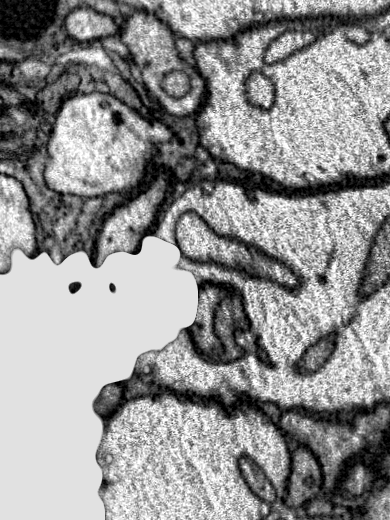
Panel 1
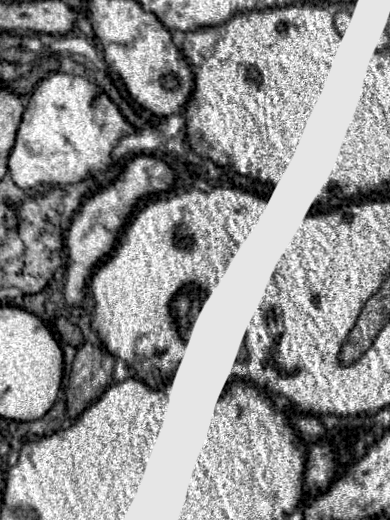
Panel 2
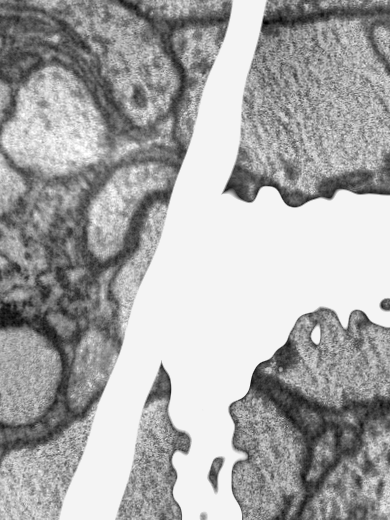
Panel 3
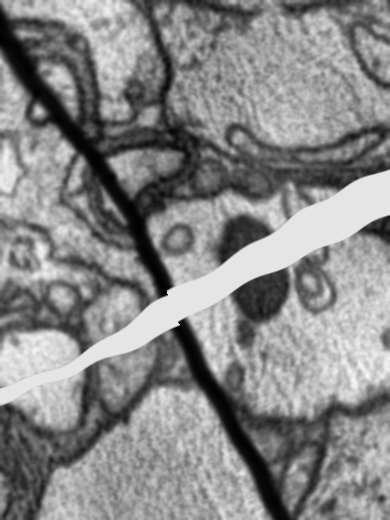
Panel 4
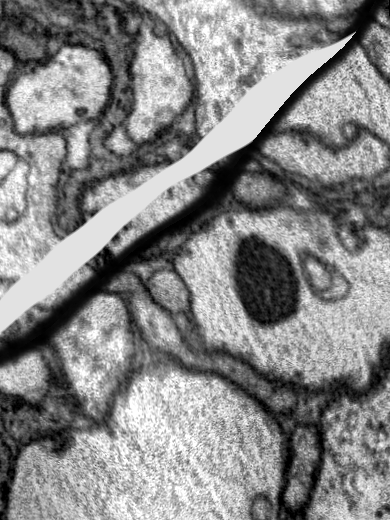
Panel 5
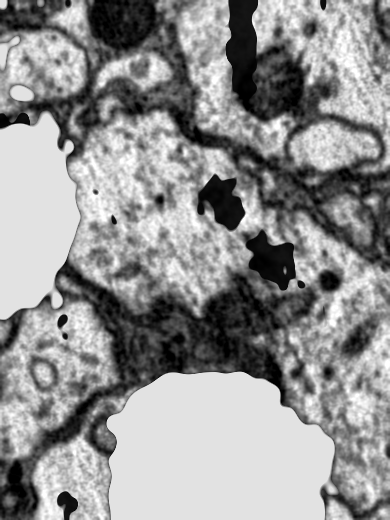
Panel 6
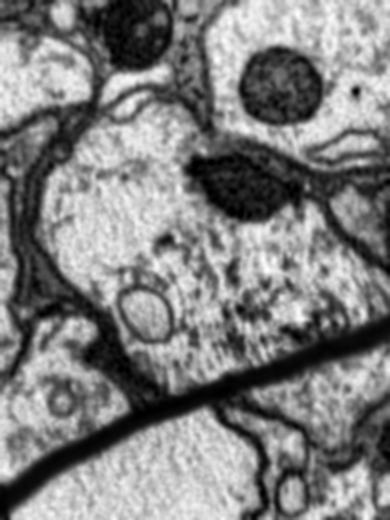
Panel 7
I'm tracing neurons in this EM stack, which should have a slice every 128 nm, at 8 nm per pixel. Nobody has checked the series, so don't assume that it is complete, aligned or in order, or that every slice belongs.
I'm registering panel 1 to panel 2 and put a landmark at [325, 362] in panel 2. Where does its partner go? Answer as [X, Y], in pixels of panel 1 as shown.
[309, 355]

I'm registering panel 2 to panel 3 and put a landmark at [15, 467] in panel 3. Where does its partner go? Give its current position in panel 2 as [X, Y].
[27, 468]

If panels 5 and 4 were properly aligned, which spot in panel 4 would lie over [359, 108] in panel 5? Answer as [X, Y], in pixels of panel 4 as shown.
[350, 110]

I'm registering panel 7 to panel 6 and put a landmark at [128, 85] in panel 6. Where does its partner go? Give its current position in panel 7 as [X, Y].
[139, 98]

